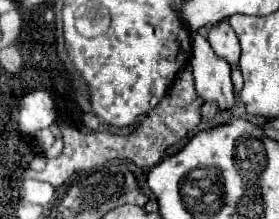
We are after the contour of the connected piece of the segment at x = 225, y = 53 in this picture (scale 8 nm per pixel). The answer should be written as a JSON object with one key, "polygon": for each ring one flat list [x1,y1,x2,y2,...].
{"polygon":[[226,20,212,26,212,30,208,34,208,42,210,42,212,50,216,52,216,56,224,58,230,66,234,66,238,62,240,42,238,42,238,36,234,34,232,26]]}

